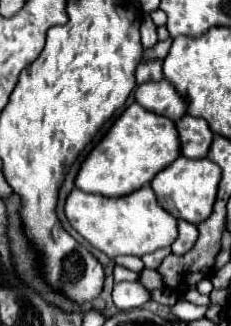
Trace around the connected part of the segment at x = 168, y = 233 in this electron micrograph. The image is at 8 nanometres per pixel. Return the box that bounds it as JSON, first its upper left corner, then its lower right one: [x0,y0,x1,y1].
[65,185,177,259]

